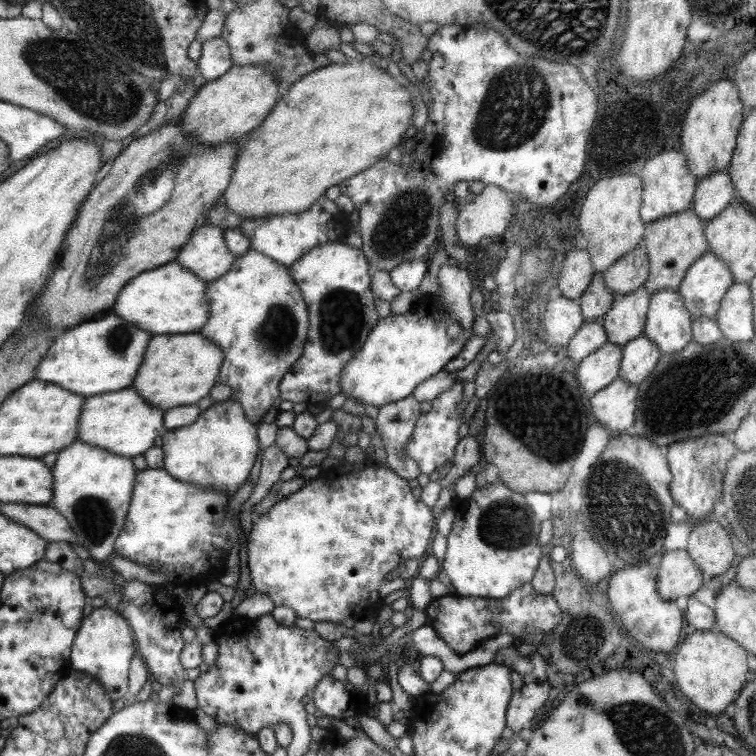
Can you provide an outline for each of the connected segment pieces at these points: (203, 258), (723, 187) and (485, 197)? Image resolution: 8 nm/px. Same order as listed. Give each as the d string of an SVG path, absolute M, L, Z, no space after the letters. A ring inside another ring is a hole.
M204 224L191 234L174 261L206 283L220 279L235 262L224 231L221 226Z
M726 170L698 179L691 208L706 222L714 219L727 208L729 200L733 198L733 185Z
M485 185L471 203L458 212L457 244L475 246L488 242L493 236L501 236L512 218L512 202L507 192L497 186Z

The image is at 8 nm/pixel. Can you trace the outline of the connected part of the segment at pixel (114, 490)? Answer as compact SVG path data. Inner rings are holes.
M77 439L57 453L53 468L53 502L48 506L67 518L78 537L76 543L89 552L94 562L105 560L113 552L115 539L129 514L138 474L131 457L119 456Z

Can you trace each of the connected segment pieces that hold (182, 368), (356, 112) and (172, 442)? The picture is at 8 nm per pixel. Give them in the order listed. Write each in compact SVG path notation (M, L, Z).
M197 333L152 335L138 376L131 384L145 401L164 412L173 407L196 404L218 383L219 370L226 354L213 341Z
M351 59L348 60L347 63L342 64L330 62L329 65L319 67L284 88L281 97L278 99L278 102L275 103L270 114L263 119L263 122L259 124L258 127L255 127L253 131L246 134L241 142L239 142L237 167L233 169L233 175L229 187L223 195L222 204L231 214L235 214L243 220L281 215L285 212L297 213L305 211L307 208L310 208L320 196L323 196L324 190L327 190L327 188L338 185L342 183L343 180L350 179L351 176L359 175L377 162L385 161L391 148L395 148L401 139L405 140L403 133L409 125L412 113L411 94L409 94L401 84L397 84L397 82L387 74L387 70L381 70L365 59L360 61Z
M229 398L212 403L191 425L164 431L160 436L164 454L162 468L175 480L201 488L215 488L232 496L247 480L259 451L256 426L247 419L237 400Z

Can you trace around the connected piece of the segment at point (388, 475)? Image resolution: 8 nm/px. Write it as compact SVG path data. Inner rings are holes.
M341 462L337 470L323 473L323 477L302 485L263 515L253 518L246 555L253 585L251 592L265 594L271 598L273 606L287 606L294 610L297 618L307 618L313 623L341 624L349 617L354 620L373 617L384 605L384 597L380 597L377 590L385 582L385 574L409 558L421 559L421 554L429 550L433 526L436 526L433 512L411 494L405 479L390 468Z

